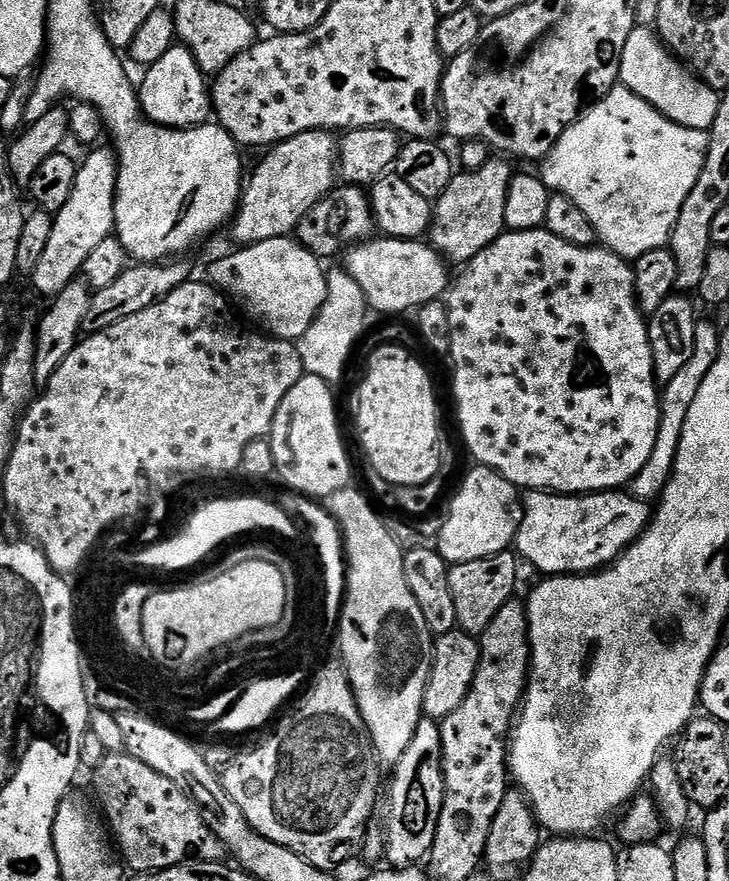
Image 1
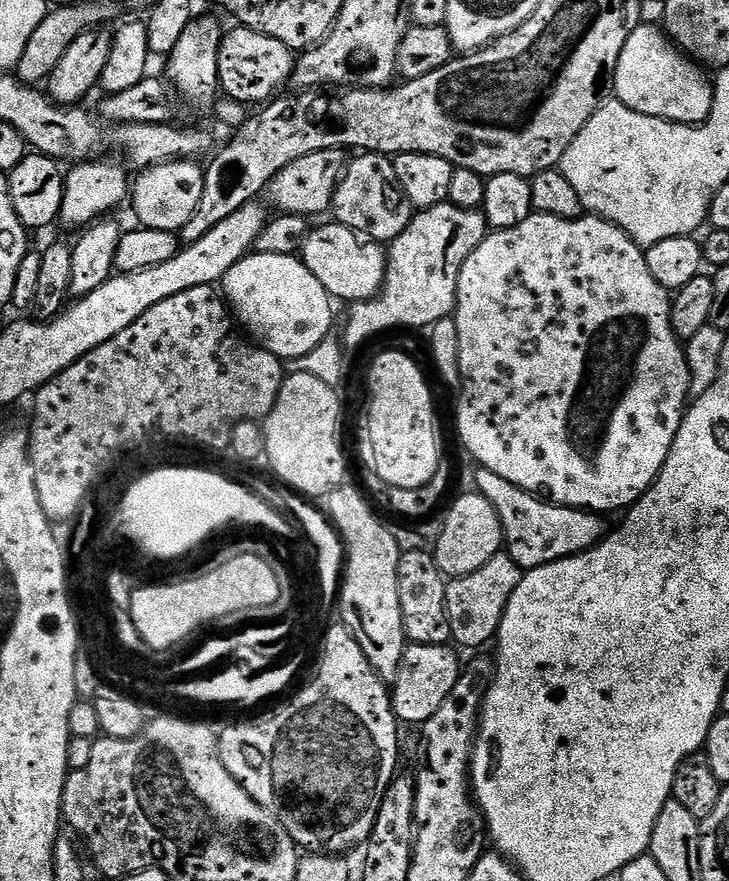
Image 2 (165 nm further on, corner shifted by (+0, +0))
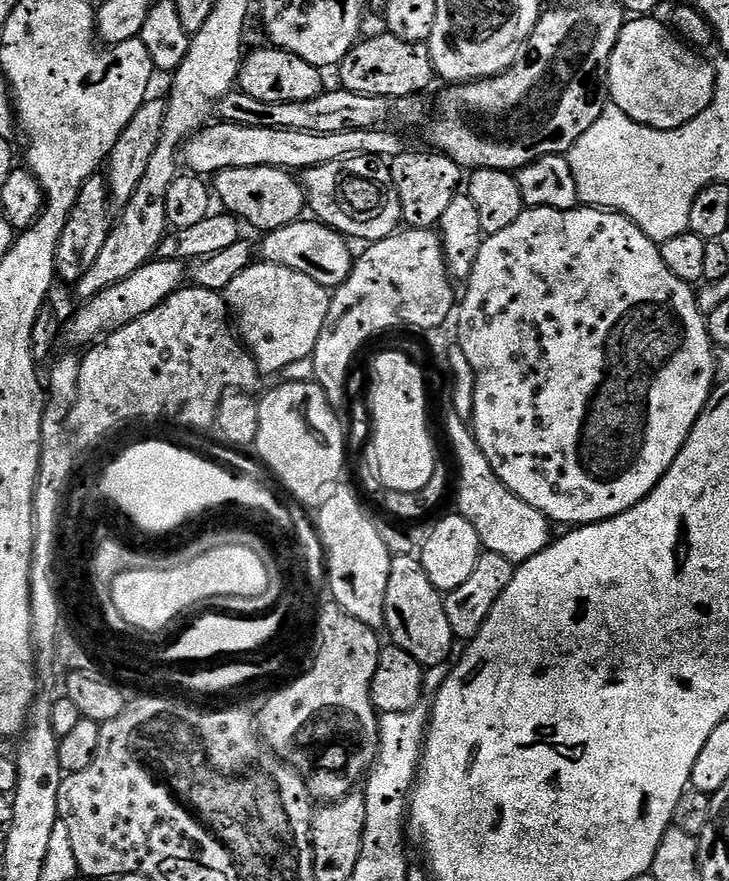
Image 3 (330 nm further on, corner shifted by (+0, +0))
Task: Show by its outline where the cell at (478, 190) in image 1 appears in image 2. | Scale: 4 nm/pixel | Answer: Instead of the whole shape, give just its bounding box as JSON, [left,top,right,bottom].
[343,202,489,348]

